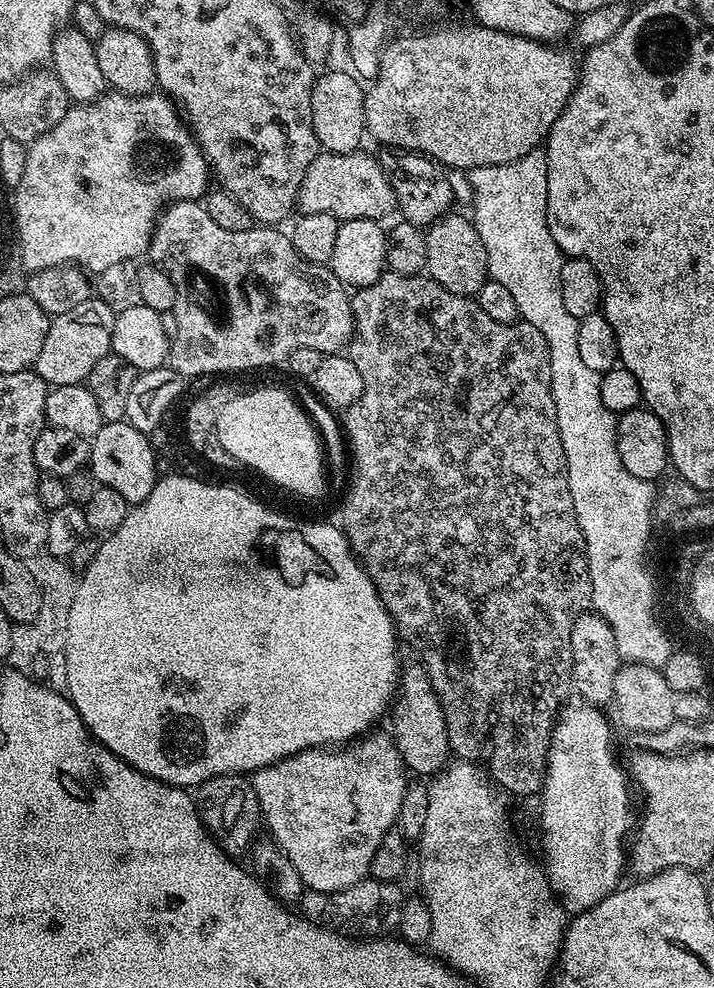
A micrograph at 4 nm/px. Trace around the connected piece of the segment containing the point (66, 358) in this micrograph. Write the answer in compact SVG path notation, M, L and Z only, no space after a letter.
M90 298L62 314L51 317L46 342L42 345L42 354L38 354L34 371L49 386L85 383L90 370L94 370L94 365L112 352L115 321L116 313L110 310L110 306L95 298Z

